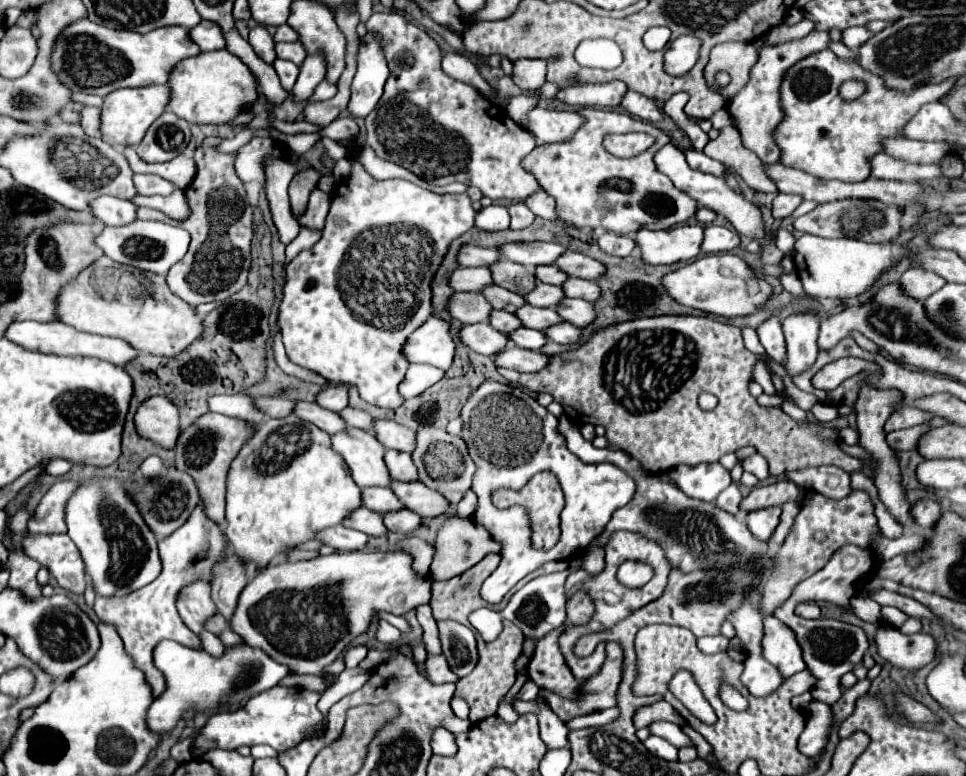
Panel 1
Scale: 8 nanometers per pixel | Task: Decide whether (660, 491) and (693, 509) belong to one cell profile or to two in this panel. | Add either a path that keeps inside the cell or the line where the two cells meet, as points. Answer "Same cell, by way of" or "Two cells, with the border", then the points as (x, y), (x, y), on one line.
Same cell, by way of (663, 506)

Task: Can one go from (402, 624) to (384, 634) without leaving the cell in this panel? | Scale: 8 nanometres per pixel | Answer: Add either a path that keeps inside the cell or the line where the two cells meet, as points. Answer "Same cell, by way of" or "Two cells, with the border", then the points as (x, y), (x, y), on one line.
Two cells, with the border (381, 616), (383, 619), (387, 620), (389, 624), (392, 624), (393, 626), (395, 626), (395, 628), (398, 628), (402, 632), (403, 637)

